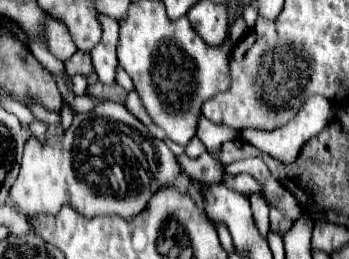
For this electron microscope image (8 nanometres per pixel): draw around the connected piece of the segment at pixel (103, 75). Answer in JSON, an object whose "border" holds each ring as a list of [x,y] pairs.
{"border":[[[104,16],[102,26],[104,26],[102,40],[90,54],[92,54],[92,62],[94,62],[100,82],[112,84],[116,76],[116,66],[118,66],[116,46],[118,46],[118,36],[120,36],[120,22],[112,16]]]}

